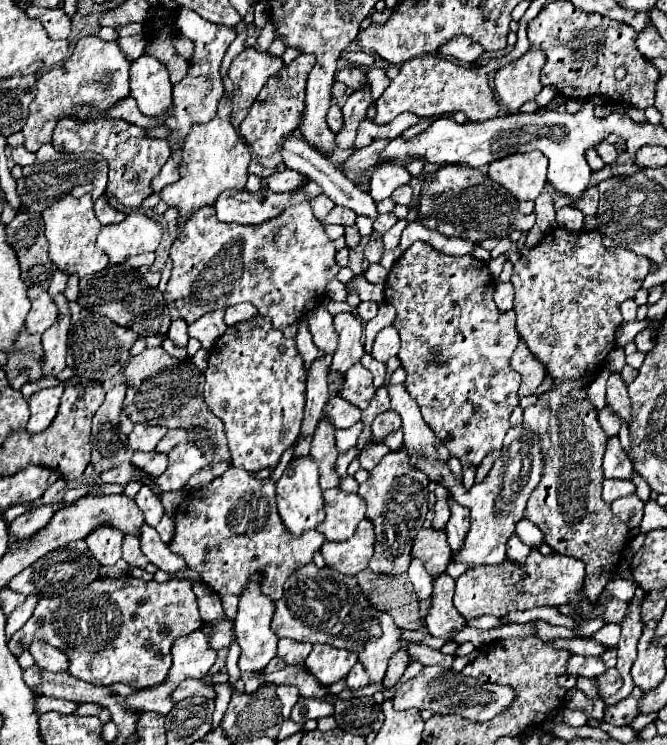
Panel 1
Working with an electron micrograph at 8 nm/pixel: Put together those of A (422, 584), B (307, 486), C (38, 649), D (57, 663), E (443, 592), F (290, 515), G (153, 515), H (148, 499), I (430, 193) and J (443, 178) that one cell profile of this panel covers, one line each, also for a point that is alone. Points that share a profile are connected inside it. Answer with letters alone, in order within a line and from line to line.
A
B F
C D
E
G H
I J

